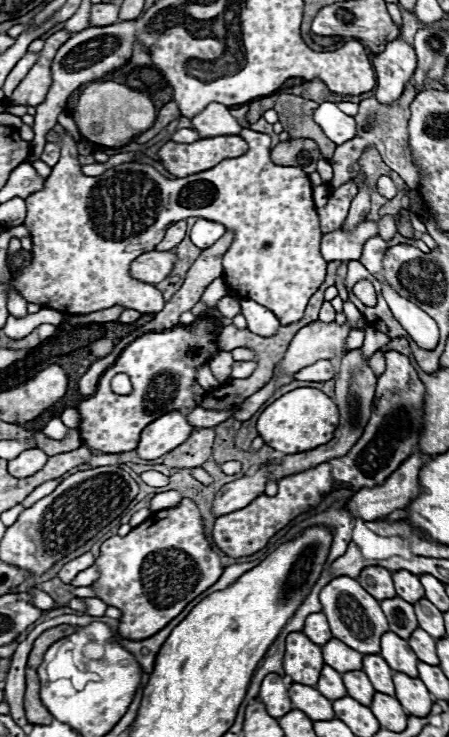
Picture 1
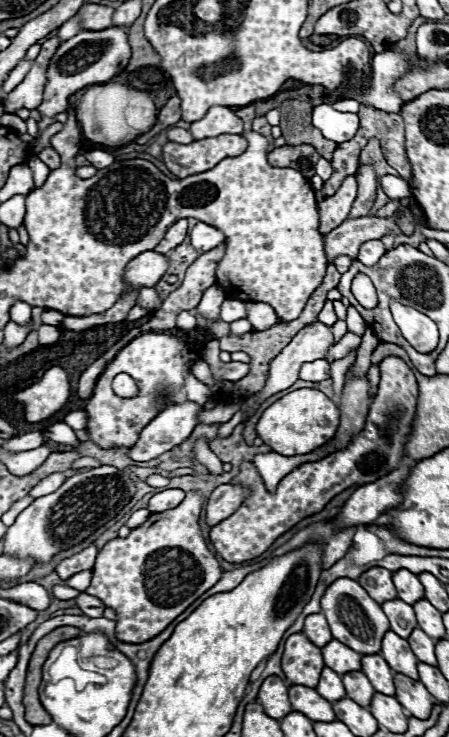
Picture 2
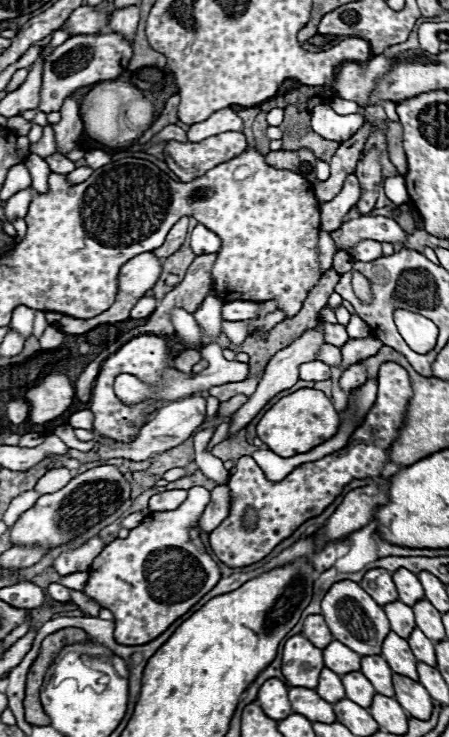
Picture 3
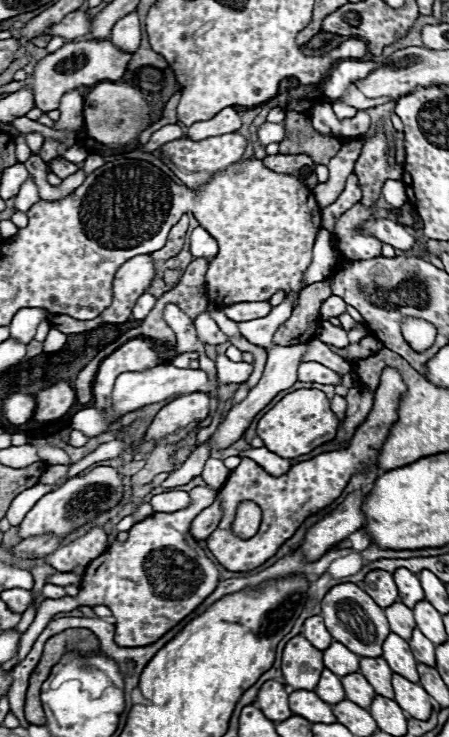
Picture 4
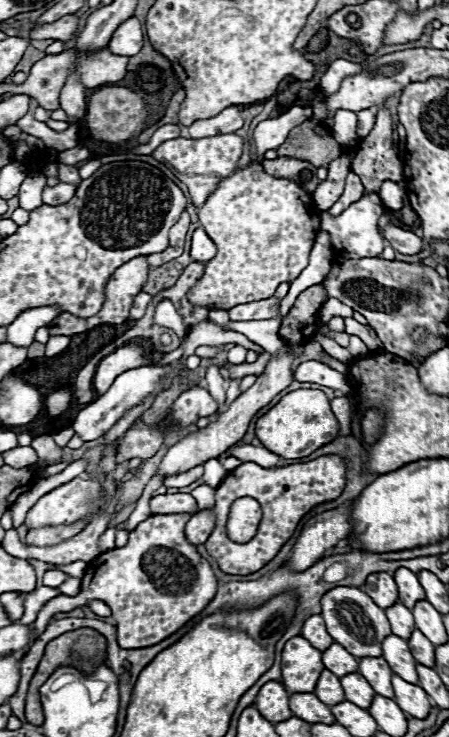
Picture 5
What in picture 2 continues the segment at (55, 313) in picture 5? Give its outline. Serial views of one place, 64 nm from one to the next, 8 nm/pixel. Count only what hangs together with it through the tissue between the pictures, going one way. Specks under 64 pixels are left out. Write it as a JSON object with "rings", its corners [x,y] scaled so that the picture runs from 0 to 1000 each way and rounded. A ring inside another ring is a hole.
{"rings":[[[36,410],[22,421],[22,429],[40,442],[62,442],[71,434],[71,418],[58,410]]]}

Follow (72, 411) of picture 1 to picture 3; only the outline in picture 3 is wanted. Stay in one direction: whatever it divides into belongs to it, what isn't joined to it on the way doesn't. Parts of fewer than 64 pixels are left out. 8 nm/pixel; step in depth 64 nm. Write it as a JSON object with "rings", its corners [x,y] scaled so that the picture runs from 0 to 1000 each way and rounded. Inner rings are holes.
{"rings":[[[178,556],[169,562],[160,562],[151,570],[151,575],[165,582],[209,583],[209,562],[200,556]]]}

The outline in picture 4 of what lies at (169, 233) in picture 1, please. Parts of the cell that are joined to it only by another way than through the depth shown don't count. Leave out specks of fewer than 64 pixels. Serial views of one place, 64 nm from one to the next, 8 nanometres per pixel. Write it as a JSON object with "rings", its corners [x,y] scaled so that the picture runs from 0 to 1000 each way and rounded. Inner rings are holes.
{"rings":[[[410,290],[401,296],[401,301],[392,307],[383,307],[370,334],[356,336],[352,342],[343,342],[339,353],[343,355],[361,355],[361,353],[379,353],[379,347],[392,347],[405,339],[405,334],[410,334],[410,318],[414,318],[414,312],[419,312],[419,290]]]}

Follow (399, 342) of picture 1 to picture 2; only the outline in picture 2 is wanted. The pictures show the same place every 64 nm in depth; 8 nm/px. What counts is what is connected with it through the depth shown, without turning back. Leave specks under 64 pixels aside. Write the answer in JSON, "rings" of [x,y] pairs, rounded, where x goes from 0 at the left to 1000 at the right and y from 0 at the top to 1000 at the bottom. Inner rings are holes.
{"rings":[[[846,467],[837,475],[833,475],[833,480],[829,480],[829,494],[846,494],[860,483],[886,483],[886,486],[895,486],[895,488],[904,488],[909,491],[909,480],[891,472],[891,469],[882,469],[882,467]]]}

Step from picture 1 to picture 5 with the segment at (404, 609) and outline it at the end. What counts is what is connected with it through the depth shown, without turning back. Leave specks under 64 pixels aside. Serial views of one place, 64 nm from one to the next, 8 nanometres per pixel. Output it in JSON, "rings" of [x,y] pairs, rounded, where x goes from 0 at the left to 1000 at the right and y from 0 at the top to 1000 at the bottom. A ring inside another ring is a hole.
{"rings":[[[891,817],[878,820],[878,822],[869,822],[869,825],[860,825],[860,836],[864,836],[869,847],[873,847],[873,860],[895,863],[900,868],[909,868],[913,860],[927,855],[913,825],[904,825]]]}

